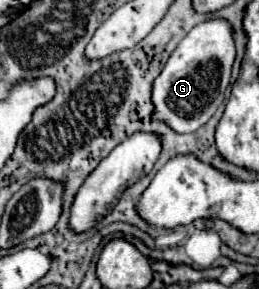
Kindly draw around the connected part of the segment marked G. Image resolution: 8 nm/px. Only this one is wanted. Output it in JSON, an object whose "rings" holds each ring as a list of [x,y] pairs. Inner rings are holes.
{"rings":[[[207,20],[197,24],[173,50],[165,68],[153,82],[151,102],[153,120],[165,122],[177,134],[191,134],[215,114],[223,102],[225,88],[229,86],[231,66],[235,60],[235,44],[231,26],[225,20]]]}

